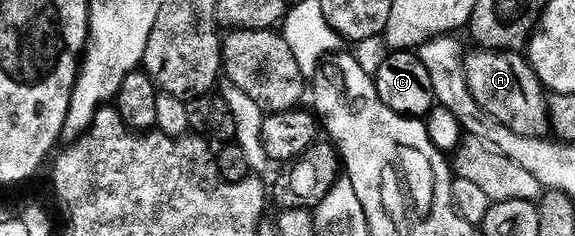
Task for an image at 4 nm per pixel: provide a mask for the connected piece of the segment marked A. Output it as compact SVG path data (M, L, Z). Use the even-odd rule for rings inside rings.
M474 50L464 60L467 86L478 107L487 115L510 127L518 135L534 136L538 119L545 115L546 100L543 96L544 85L522 52L492 52Z

